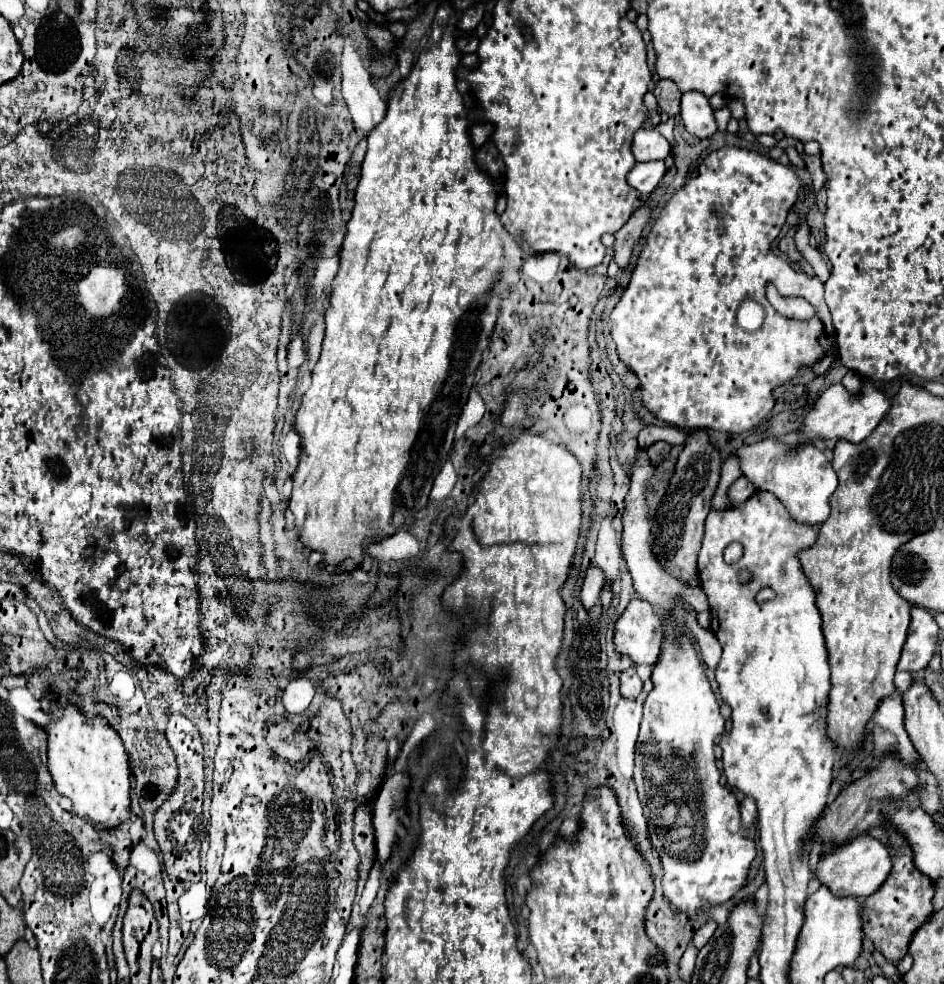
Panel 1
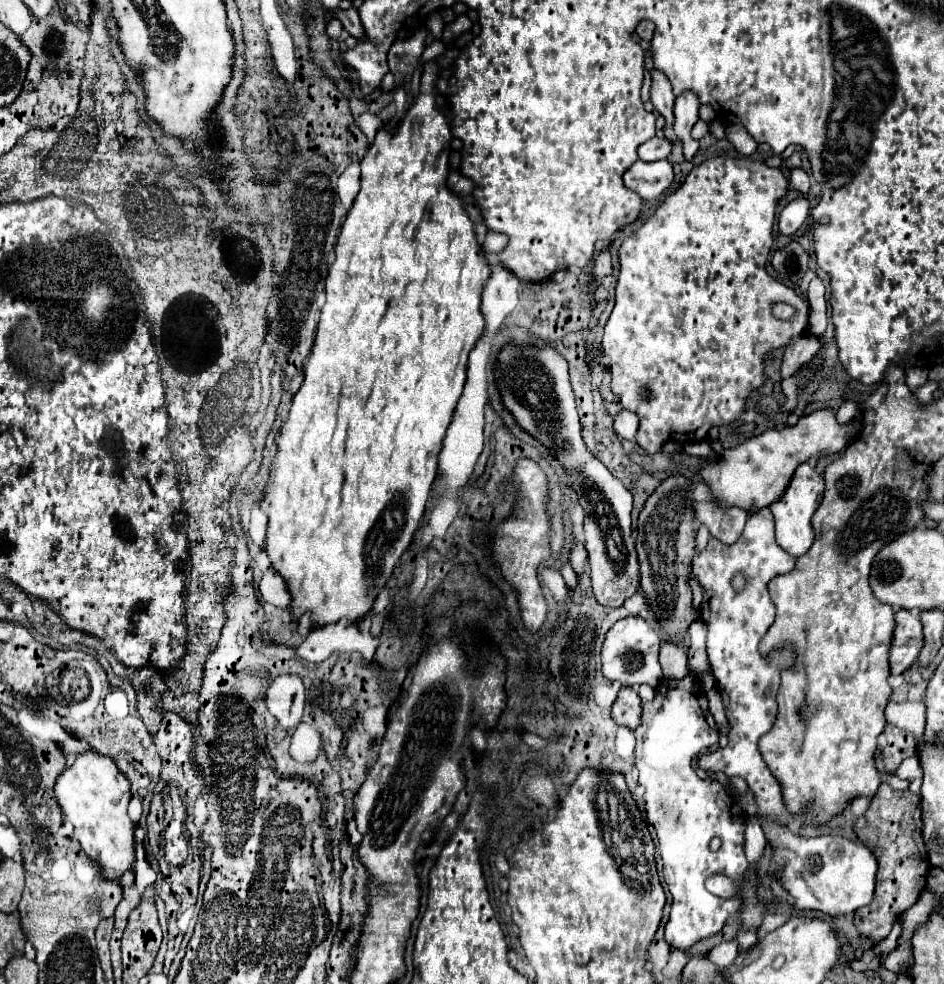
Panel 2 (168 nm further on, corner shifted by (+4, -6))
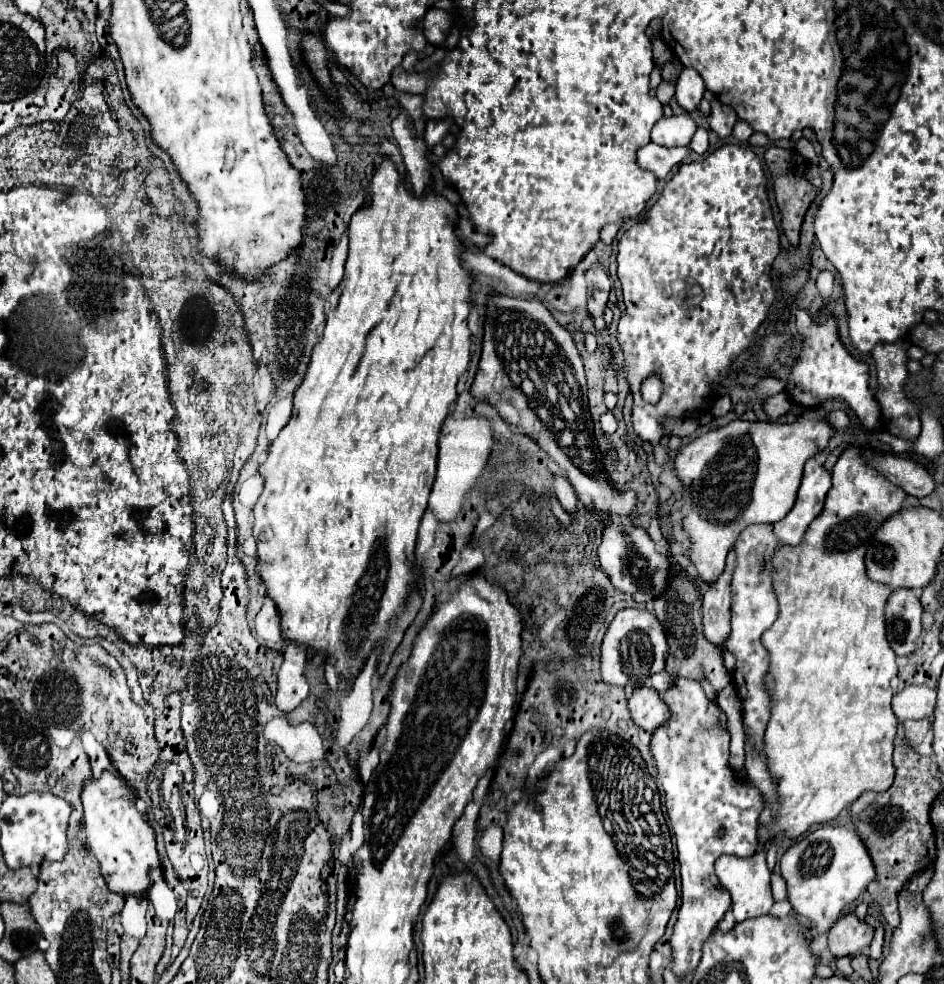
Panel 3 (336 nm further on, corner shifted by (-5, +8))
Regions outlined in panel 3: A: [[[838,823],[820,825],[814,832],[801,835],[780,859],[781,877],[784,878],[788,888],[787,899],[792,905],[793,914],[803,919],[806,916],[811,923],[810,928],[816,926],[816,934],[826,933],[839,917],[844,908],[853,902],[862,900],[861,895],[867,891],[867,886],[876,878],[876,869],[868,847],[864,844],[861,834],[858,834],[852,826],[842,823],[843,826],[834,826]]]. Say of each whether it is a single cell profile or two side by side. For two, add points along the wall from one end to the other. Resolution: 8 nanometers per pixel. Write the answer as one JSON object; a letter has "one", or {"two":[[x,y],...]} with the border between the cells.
{"A":"one"}

